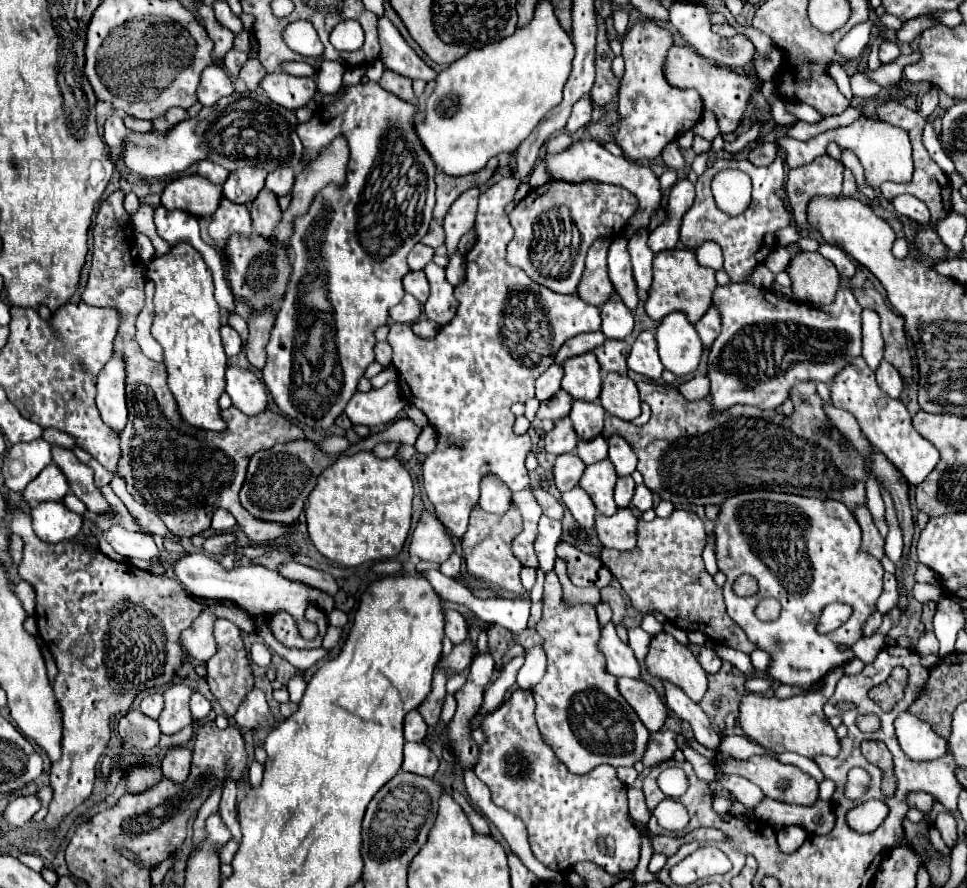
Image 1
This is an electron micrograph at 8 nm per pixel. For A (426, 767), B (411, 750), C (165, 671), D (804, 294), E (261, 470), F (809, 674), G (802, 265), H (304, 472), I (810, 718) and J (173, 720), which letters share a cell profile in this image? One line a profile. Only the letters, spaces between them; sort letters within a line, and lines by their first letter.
A B
C
D G
E H
F
I
J

